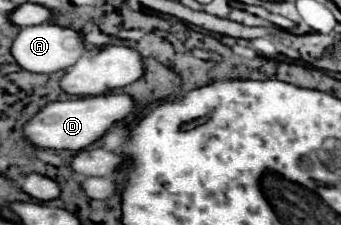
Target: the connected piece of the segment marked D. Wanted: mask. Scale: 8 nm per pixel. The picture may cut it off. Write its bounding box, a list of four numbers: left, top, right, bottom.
[25,92,135,152]

